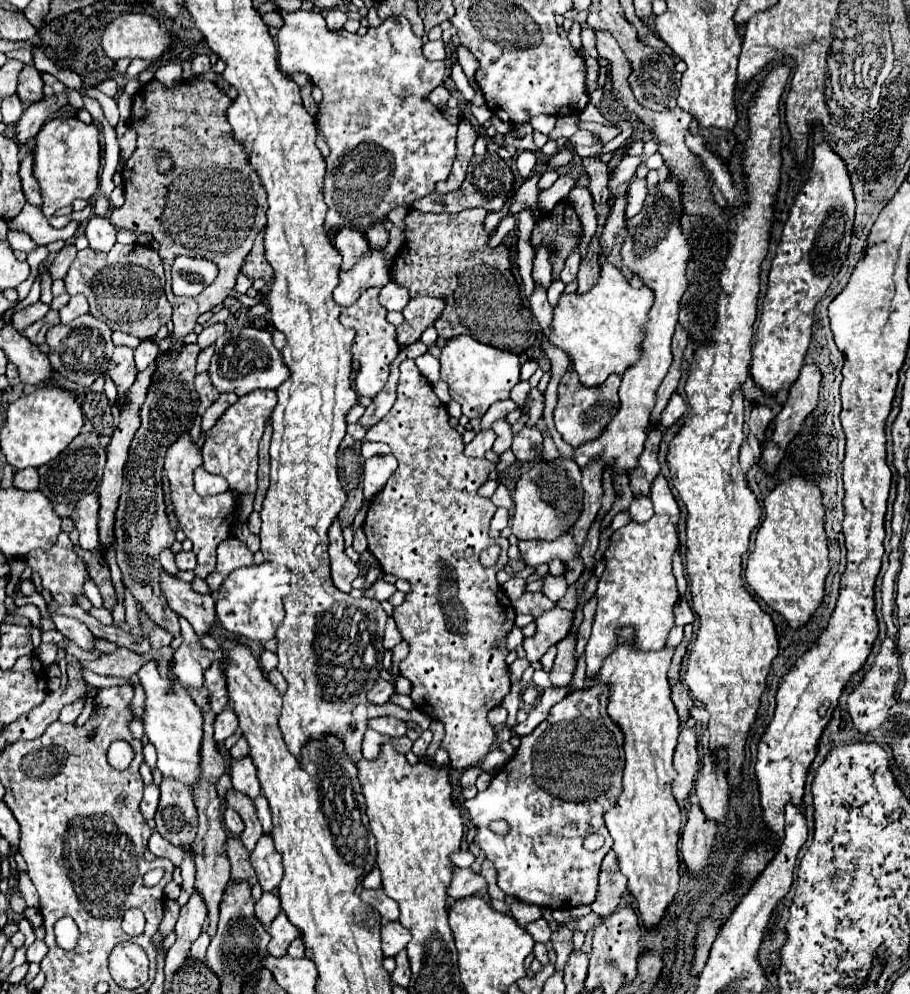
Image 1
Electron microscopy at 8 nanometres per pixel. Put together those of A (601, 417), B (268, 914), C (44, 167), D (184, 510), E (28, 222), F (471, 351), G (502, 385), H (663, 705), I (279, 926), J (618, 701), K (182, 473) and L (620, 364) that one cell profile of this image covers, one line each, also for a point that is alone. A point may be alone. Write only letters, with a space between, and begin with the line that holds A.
A
B
C
D K
E
F G
H J
I
L

